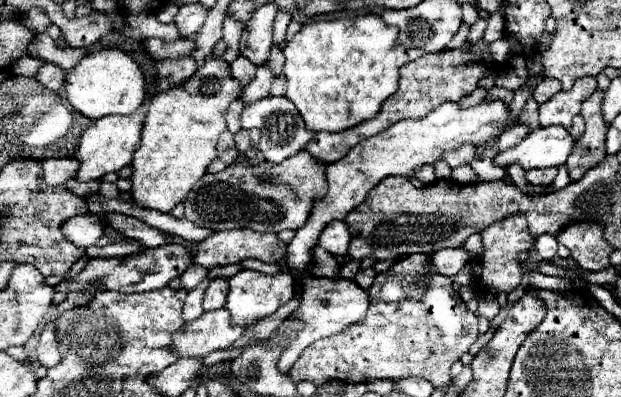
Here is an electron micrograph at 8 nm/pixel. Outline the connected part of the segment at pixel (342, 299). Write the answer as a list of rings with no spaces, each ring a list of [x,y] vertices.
[[[300,276],[302,280],[302,288],[304,288],[304,300],[300,304],[300,308],[294,312],[296,318],[304,320],[304,328],[300,330],[298,338],[282,352],[280,360],[278,360],[278,370],[280,372],[288,372],[292,368],[292,364],[298,360],[300,352],[304,352],[304,348],[308,348],[312,342],[326,338],[326,336],[334,336],[338,332],[342,332],[344,328],[358,324],[360,320],[364,320],[366,310],[368,310],[368,292],[364,288],[360,288],[354,280],[328,280],[328,278],[318,278],[318,276]]]

